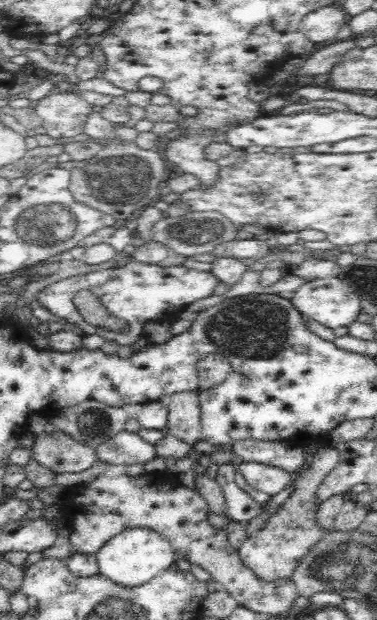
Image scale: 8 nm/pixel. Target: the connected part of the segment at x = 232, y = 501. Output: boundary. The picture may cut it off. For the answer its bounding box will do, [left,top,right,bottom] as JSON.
[215,463,265,524]

